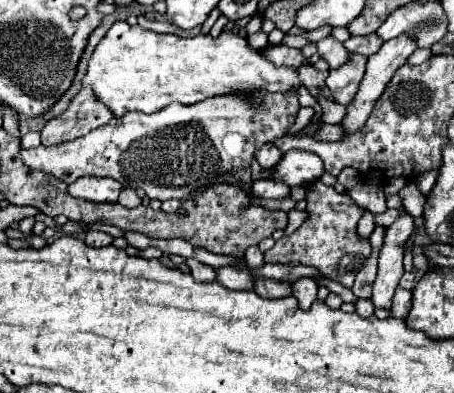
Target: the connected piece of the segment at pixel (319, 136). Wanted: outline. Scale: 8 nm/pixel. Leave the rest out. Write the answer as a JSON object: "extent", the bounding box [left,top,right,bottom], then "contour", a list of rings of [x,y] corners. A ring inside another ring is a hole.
{"extent":[314,125,344,141],"contour":[[[320,125],[314,139],[316,141],[340,141],[344,137],[340,125]]]}

